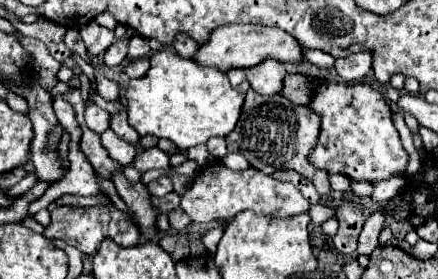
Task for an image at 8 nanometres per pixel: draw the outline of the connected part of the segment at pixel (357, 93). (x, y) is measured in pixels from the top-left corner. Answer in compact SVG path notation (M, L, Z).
M321 81L309 107L321 115L319 143L309 155L315 167L325 169L329 175L345 173L353 181L381 181L407 171L409 153L403 149L393 125L391 107L377 89L367 83L345 85Z

